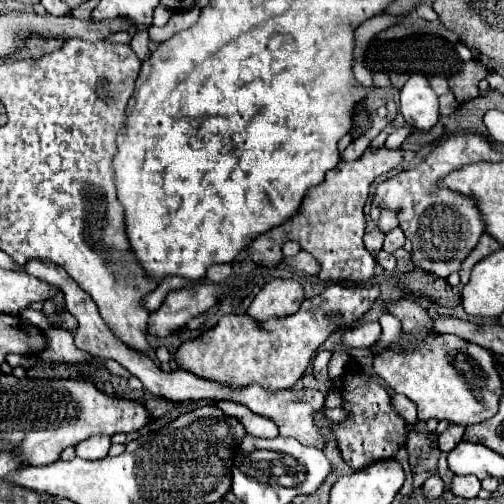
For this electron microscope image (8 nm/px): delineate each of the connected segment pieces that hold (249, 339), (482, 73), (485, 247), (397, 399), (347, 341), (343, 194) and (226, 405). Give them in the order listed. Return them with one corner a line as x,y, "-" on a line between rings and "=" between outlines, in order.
331,284
321,296
305,300
297,314
285,318
253,322
247,314
227,314
211,330
203,332
203,336
183,342
175,354
175,362
179,368
193,372
199,378
215,380
227,388
259,384
269,392
287,390
303,376
311,356
327,336
333,330
351,326
359,320
377,298
379,284
357,284
357,288
=
471,60
471,62
465,62
463,68
449,78
449,86
453,88
455,96
459,102
467,102
467,100
473,100
479,96
479,80
483,80
487,76
487,68
477,62
477,60
=
483,234
483,236
479,238
479,244
473,248
473,252
471,252
471,254
463,260
463,264
461,264
461,270
459,270
461,284
465,284
465,282
469,280
469,272
471,272
471,268
475,266
477,260
489,256
491,252
495,252
495,250
499,250
499,248
501,248
501,244
499,244
495,238
491,238
489,234
=
395,394
395,396
393,396
393,406
395,406
397,412
405,418
407,424
415,424
415,422
417,422
417,406
415,406
407,396
=
365,322
357,328
351,328
343,332
343,344
349,348
369,348
373,346
381,336
381,326
379,322
=
369,146
365,154
355,162
339,162
325,180
307,190
303,204
295,216
285,220
281,226
257,236
249,242
247,252
255,264
277,266
281,262
281,246
287,240
299,242
301,250
309,252
321,266
319,278
325,282
367,282
375,274
375,258
367,252
363,244
365,234
365,216
363,206
369,196
369,186
377,176
383,176
397,168
403,160
403,150
389,150
387,146
373,148
=
221,400
221,402
215,402
215,406
219,406
225,414
241,418
241,424
245,426
245,430
249,434
255,434
255,436
261,436
261,438
275,438
275,436
279,436
277,426
269,418
253,414
243,404
237,404
237,402
231,402
231,400

